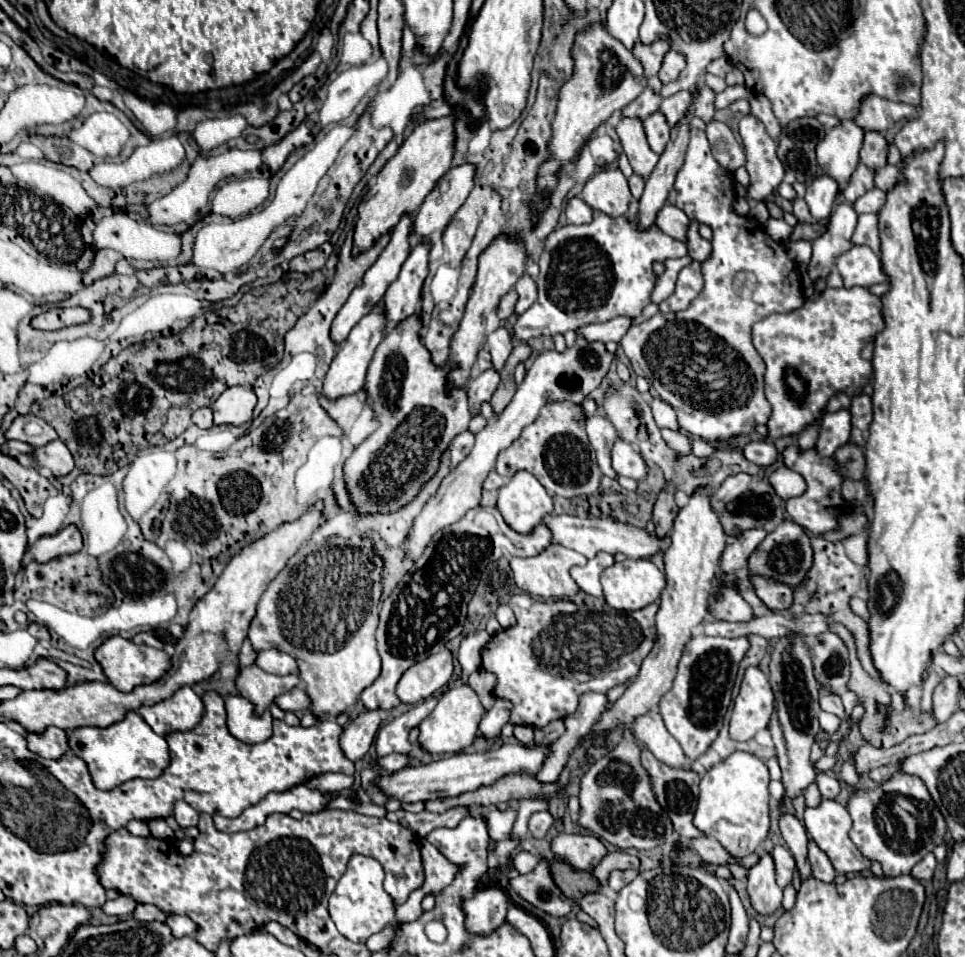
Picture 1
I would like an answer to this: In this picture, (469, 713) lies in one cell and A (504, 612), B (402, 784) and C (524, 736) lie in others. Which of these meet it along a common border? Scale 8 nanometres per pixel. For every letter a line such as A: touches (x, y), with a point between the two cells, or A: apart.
A: apart
B: touches (455, 753)
C: apart

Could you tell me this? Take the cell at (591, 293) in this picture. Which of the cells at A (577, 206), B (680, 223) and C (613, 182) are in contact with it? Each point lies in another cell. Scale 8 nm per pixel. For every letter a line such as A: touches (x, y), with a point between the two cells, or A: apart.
A: touches (584, 223)
B: touches (668, 234)
C: touches (609, 214)

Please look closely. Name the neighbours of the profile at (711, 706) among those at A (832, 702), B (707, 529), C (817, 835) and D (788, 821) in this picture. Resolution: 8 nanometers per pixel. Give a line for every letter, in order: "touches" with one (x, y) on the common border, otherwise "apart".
A: apart
B: touches (675, 674)
C: apart
D: apart

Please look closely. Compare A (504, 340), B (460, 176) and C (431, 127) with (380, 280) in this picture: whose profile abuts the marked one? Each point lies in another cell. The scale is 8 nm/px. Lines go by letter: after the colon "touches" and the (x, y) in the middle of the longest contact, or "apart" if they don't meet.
A: apart
B: touches (411, 228)
C: touches (398, 222)

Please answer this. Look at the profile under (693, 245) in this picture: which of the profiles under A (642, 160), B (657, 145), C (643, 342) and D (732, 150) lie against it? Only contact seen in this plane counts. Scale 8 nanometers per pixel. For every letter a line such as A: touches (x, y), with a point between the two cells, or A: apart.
A: apart
B: apart
C: touches (710, 252)
D: apart

